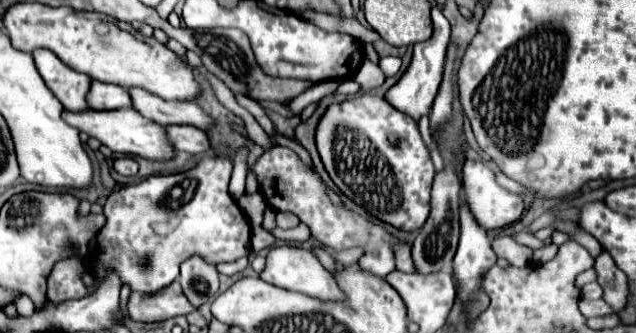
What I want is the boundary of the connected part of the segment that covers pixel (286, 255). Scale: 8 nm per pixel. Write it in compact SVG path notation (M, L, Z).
M274 245L270 247L266 255L266 267L260 273L260 279L266 283L272 283L276 287L288 289L288 291L300 291L304 295L322 299L322 301L342 301L344 293L338 289L334 277L330 271L326 271L320 261L304 247L294 247L294 245Z

